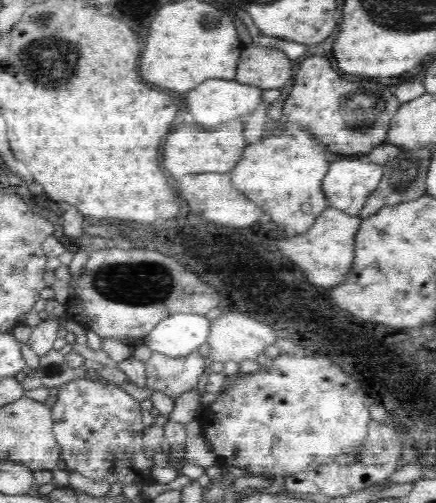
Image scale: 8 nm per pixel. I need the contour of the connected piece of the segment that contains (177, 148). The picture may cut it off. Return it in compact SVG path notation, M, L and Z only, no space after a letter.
M238 119L224 121L214 128L188 127L188 125L178 125L166 141L162 149L162 163L168 169L168 173L178 179L188 173L218 172L226 173L234 167L234 163L240 159L242 147L244 147L244 135L242 123Z

